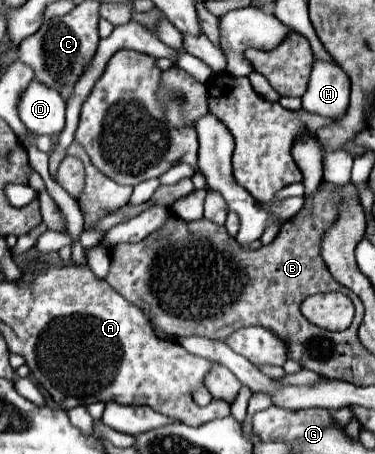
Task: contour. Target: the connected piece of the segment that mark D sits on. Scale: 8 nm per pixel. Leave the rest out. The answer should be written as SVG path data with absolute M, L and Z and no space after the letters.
M32 79L20 93L16 107L20 121L32 133L54 135L64 129L64 103L60 93L38 79Z

